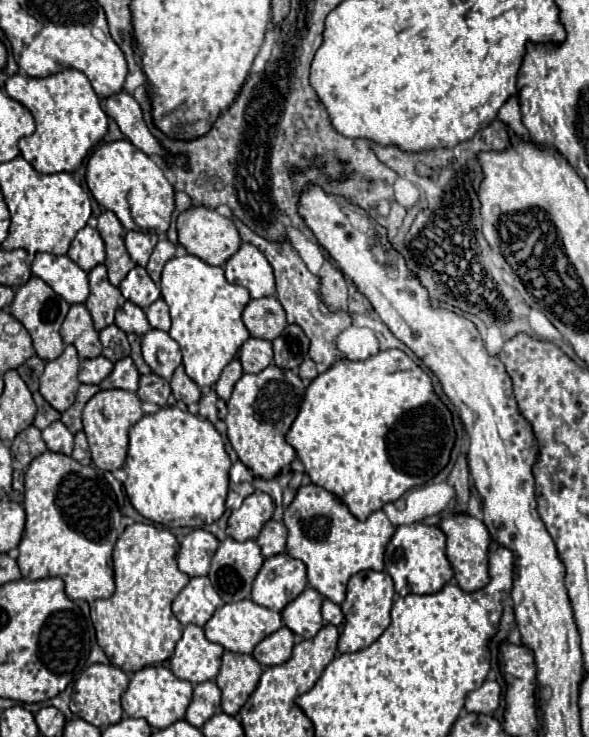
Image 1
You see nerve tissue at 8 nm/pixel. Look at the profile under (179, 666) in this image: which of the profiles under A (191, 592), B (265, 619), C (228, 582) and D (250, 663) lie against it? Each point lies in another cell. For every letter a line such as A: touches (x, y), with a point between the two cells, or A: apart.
A: touches (194, 623)
B: touches (212, 641)
C: apart
D: touches (220, 665)

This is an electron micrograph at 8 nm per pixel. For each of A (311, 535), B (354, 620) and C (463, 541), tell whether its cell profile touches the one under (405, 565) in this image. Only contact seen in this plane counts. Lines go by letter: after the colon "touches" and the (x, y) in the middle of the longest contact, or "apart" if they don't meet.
A: touches (385, 549)
B: touches (392, 581)
C: touches (445, 550)

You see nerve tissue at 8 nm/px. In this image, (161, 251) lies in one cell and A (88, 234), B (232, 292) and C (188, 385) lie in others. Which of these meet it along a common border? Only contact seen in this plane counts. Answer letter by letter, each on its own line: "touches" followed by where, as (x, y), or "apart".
A: apart
B: touches (163, 267)
C: apart

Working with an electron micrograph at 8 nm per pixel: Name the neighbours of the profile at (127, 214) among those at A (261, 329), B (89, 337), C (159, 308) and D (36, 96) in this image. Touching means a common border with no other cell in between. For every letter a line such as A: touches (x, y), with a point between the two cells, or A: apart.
A: apart
B: apart
C: apart
D: touches (93, 150)

